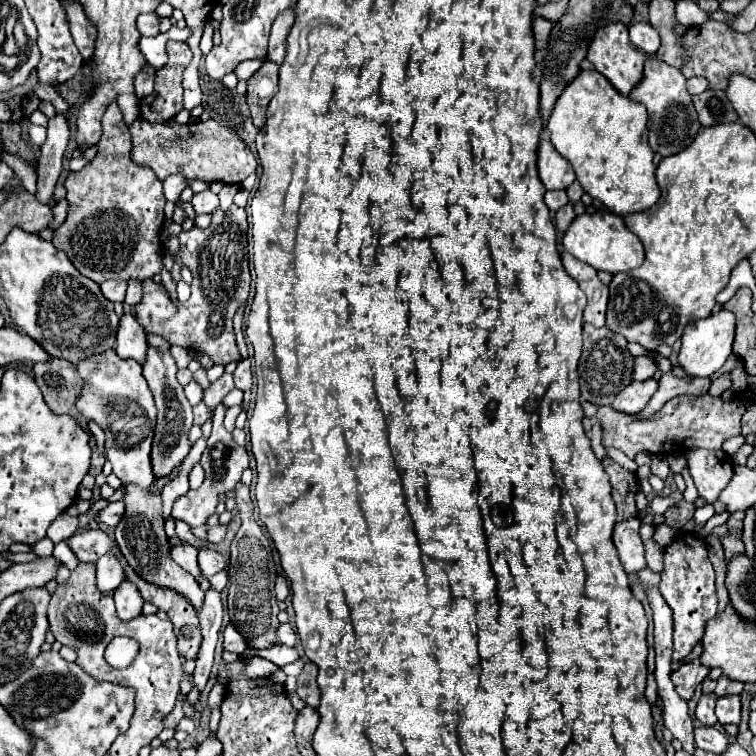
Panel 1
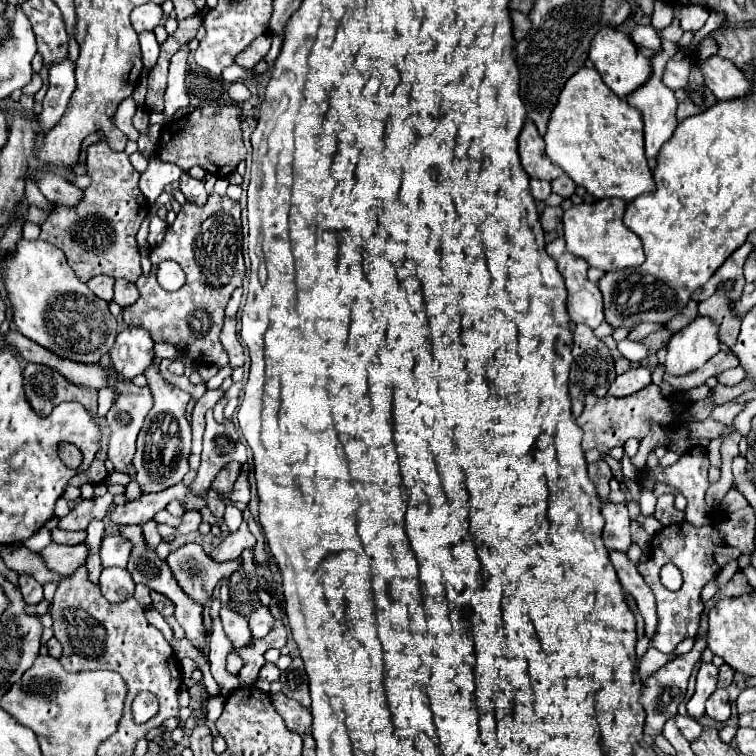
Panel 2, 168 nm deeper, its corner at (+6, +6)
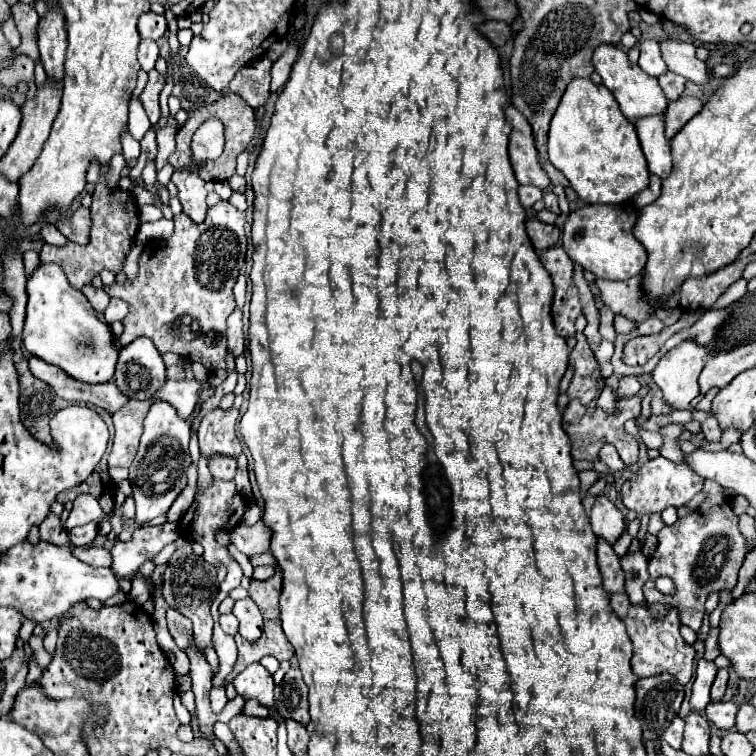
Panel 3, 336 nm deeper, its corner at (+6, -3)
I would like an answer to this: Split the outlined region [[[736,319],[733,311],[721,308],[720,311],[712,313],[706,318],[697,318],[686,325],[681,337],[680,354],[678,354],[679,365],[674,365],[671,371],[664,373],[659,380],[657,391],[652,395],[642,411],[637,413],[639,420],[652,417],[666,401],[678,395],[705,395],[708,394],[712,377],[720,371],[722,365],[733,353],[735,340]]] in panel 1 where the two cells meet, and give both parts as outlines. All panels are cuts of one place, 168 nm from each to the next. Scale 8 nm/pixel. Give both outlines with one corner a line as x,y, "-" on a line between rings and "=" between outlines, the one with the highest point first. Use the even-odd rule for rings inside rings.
721,308
706,318
697,318
686,325
681,337
679,367
691,377
709,378
720,371
722,365
733,353
736,319
733,311
=
674,365
671,371
664,373
659,380
657,391
652,395
642,411
637,413
639,420
646,420
652,417
666,401
678,395
705,395
710,388
710,378
691,377
683,368

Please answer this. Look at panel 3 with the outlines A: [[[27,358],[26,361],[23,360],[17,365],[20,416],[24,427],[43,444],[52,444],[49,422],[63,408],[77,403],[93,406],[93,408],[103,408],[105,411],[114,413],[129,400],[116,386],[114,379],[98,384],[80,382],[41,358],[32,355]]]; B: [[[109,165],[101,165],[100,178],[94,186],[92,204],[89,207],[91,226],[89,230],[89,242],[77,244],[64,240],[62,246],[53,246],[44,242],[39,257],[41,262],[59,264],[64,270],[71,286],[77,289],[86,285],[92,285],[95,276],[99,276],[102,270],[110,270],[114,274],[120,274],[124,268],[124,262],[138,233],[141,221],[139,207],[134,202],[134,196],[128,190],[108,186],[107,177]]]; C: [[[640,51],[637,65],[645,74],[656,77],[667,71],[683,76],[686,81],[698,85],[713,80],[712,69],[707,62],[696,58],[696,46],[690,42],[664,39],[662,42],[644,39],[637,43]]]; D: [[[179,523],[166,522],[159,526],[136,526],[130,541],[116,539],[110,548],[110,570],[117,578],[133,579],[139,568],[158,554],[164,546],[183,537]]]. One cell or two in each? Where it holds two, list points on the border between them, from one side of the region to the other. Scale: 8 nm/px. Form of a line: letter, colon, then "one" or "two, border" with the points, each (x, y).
A: two, border (26, 361), (26, 366), (35, 377), (45, 381), (63, 399), (66, 399), (71, 404)
B: one
C: two, border (659, 42), (661, 58), (668, 70)
D: one

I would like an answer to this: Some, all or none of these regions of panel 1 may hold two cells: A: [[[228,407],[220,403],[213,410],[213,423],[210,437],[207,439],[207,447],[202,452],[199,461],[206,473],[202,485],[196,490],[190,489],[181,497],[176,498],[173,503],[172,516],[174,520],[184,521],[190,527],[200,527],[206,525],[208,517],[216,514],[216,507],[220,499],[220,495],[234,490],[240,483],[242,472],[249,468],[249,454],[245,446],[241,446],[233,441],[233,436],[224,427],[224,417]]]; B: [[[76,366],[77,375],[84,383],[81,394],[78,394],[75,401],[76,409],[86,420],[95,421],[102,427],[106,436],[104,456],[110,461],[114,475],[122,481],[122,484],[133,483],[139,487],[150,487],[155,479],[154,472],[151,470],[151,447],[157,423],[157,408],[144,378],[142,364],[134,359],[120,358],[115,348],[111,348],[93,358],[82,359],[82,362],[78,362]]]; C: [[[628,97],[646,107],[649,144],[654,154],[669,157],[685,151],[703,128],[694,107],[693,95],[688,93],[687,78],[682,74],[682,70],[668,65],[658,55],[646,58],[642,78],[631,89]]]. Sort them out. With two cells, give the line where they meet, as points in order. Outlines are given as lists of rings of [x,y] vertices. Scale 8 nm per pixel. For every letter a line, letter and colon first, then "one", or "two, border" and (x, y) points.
A: one
B: one
C: one

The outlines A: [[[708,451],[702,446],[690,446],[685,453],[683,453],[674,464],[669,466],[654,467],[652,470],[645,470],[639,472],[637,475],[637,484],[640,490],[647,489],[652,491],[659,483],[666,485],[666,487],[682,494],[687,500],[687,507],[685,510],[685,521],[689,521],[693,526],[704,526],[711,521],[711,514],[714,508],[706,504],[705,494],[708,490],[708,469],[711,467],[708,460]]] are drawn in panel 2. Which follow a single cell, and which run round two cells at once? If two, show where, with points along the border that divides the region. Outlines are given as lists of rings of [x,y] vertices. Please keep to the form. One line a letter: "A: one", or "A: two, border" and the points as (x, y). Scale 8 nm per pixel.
A: one

